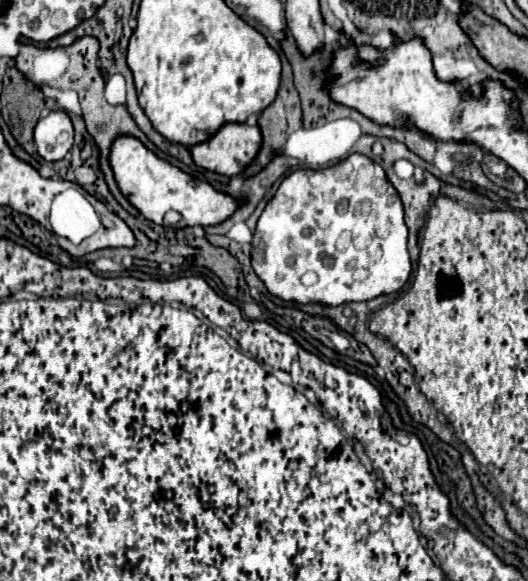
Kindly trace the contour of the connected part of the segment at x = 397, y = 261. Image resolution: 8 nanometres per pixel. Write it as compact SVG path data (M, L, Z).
M350 154L346 160L342 160L336 166L330 166L326 170L306 170L300 168L296 172L292 172L288 178L284 178L284 182L278 186L274 198L266 204L256 232L254 232L254 242L252 242L252 268L256 272L256 276L266 284L268 292L284 302L296 302L296 304L324 304L324 306L342 306L348 302L362 302L362 300L372 300L384 294L394 294L398 292L410 278L412 272L412 262L408 256L408 228L404 224L404 208L400 202L398 192L394 190L392 182L388 180L384 168L374 162L372 158L364 156L364 154Z

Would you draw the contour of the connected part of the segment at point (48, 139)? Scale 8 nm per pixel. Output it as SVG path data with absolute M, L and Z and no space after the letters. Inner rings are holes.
M56 110L40 118L34 130L34 142L44 160L62 160L74 144L74 128L68 114Z

